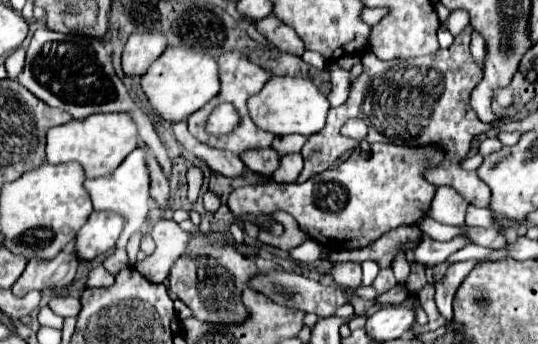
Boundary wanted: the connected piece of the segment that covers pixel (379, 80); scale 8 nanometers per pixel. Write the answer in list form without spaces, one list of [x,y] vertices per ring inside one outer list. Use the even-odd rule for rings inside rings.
[[[471,29],[463,31],[455,37],[455,43],[449,49],[439,49],[435,59],[433,55],[415,57],[415,59],[393,59],[381,61],[377,55],[367,51],[363,61],[363,73],[353,81],[349,91],[349,99],[341,107],[331,107],[327,115],[327,125],[317,133],[311,135],[303,147],[305,167],[297,177],[297,183],[305,183],[317,173],[329,169],[343,153],[357,147],[359,141],[341,135],[341,127],[349,119],[363,119],[369,121],[373,115],[375,125],[369,121],[369,141],[385,141],[397,145],[421,145],[421,143],[441,143],[445,145],[447,157],[439,169],[425,171],[425,177],[433,185],[451,185],[455,187],[471,205],[490,209],[491,191],[481,183],[475,171],[461,169],[461,161],[467,157],[471,149],[471,139],[475,135],[487,133],[493,129],[492,125],[481,123],[477,115],[473,115],[469,107],[469,95],[473,87],[483,79],[483,69],[475,63],[469,53],[469,39]]]

